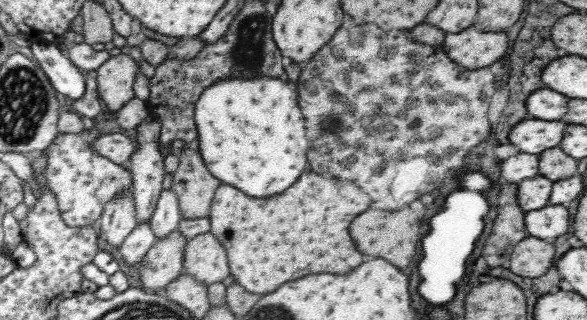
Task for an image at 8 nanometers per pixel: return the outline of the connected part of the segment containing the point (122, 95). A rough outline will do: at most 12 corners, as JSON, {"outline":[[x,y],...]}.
{"outline":[[110,57],[95,71],[98,96],[116,114],[135,97],[138,65]]}

